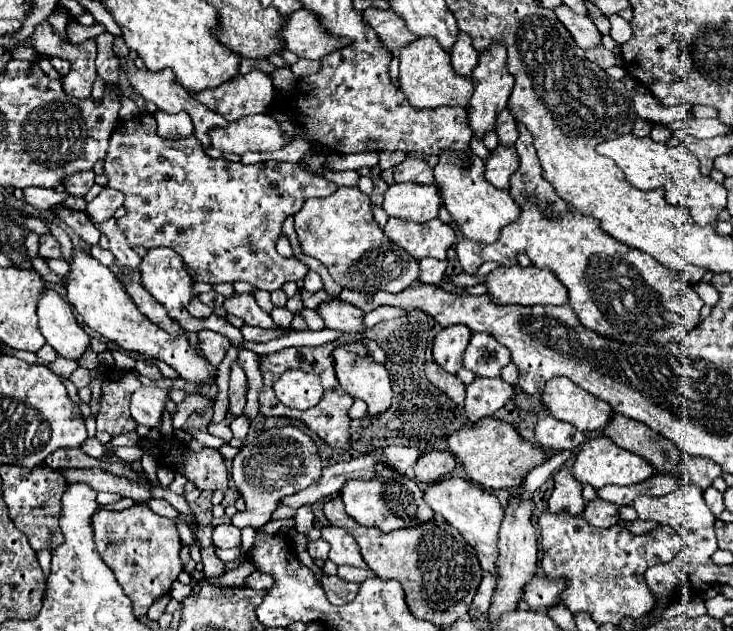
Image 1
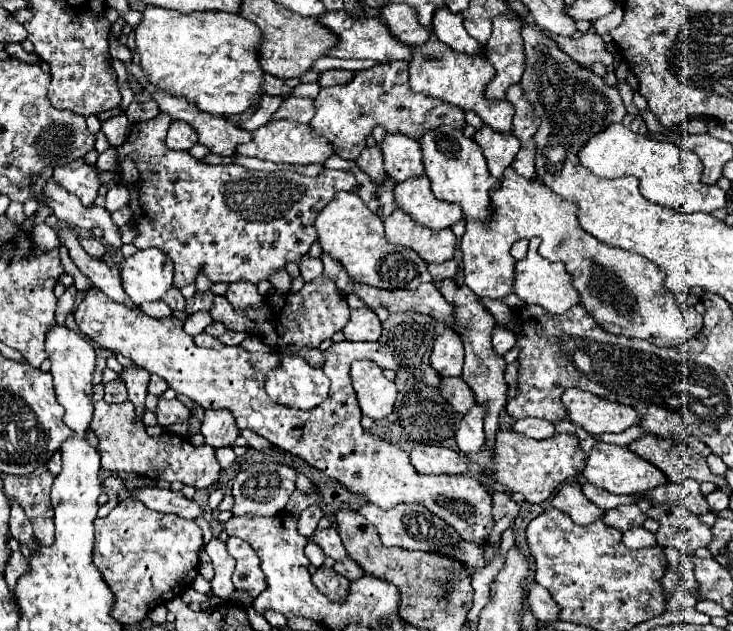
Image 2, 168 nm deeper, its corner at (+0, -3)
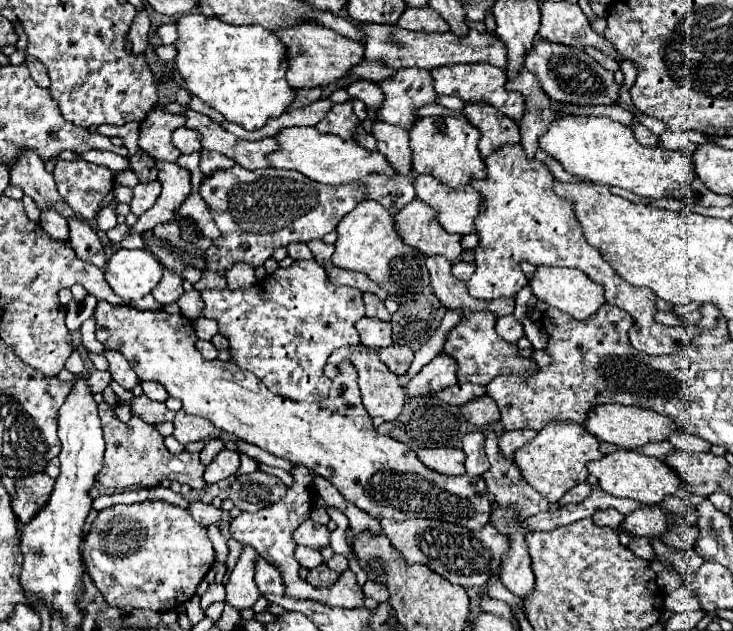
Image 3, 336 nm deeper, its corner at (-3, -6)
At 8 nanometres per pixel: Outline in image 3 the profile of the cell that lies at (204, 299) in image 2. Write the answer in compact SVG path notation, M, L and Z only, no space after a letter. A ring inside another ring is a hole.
M198 291L184 293L184 297L180 297L178 305L180 305L184 317L188 317L190 321L194 321L194 319L198 319L202 315L202 299L200 299Z

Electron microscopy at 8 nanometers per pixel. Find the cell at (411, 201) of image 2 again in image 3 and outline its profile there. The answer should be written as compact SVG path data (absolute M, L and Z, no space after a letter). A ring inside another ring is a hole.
M418 175L414 187L416 197L438 211L440 225L448 233L476 233L474 221L480 213L482 197L476 189L472 189L472 185L464 185L464 189L444 189L440 179L432 175Z

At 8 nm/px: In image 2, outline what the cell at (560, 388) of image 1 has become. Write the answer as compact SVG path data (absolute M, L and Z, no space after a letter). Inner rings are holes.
M581 388L565 390L561 402L567 410L567 418L589 434L623 432L639 422L639 414L631 406L603 400Z

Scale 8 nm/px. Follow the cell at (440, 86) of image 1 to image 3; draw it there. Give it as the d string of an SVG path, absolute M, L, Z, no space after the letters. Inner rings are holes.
M472 63L472 65L450 65L450 67L436 67L430 71L434 79L434 89L440 95L454 95L462 101L486 101L506 117L514 119L516 123L524 115L524 97L516 91L506 91L506 73L500 67L488 63Z

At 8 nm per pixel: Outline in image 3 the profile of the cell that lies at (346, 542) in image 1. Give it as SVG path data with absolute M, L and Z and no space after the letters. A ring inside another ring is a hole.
M312 519L304 521L294 531L296 545L306 545L306 547L312 547L312 549L320 549L320 547L328 545L328 539L330 539L328 527L326 525L316 525Z

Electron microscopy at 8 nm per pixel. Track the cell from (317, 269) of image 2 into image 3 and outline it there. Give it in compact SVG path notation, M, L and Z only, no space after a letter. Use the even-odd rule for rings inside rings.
M294 243L294 245L288 245L286 251L288 251L288 255L290 255L294 261L312 259L312 253L310 253L310 249L308 249L306 243Z

